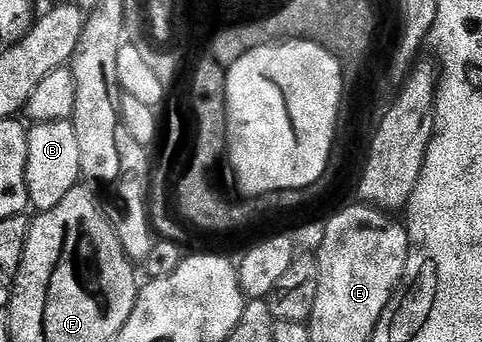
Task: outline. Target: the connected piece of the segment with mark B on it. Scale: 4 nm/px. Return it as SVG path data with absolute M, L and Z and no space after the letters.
M71 120L34 123L28 131L28 165L26 166L26 188L30 202L39 212L52 209L64 201L68 189L79 186L83 178L80 165L79 143Z

